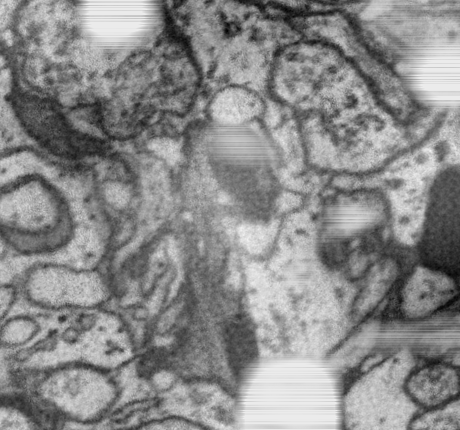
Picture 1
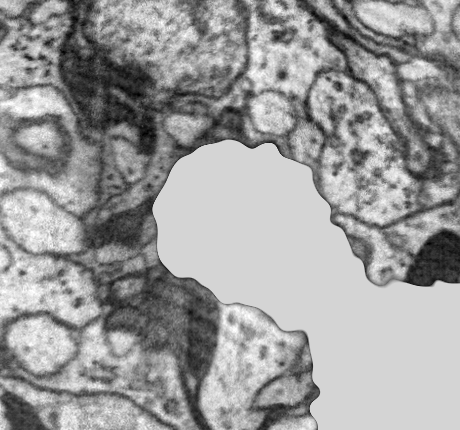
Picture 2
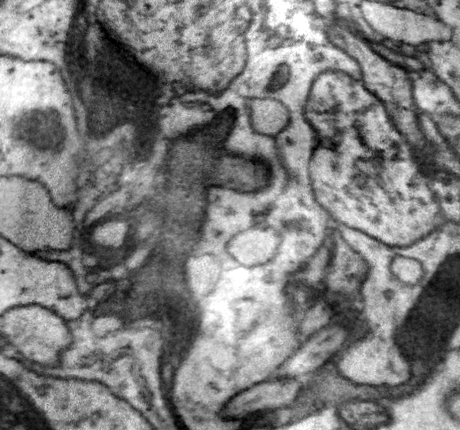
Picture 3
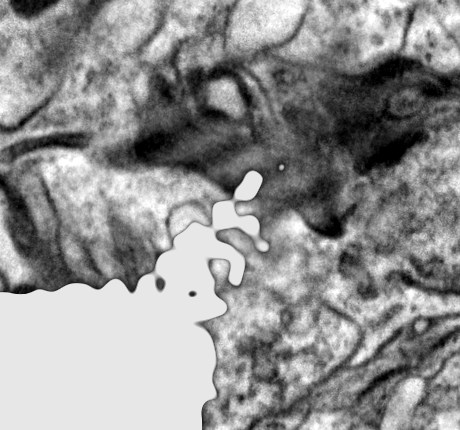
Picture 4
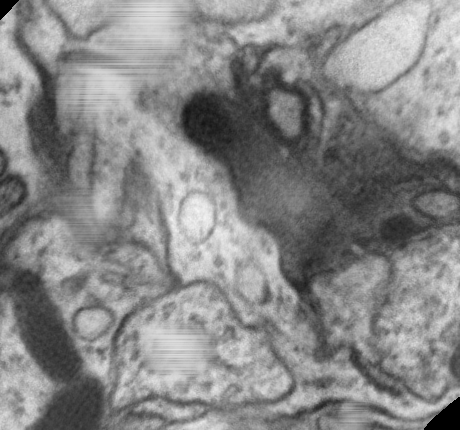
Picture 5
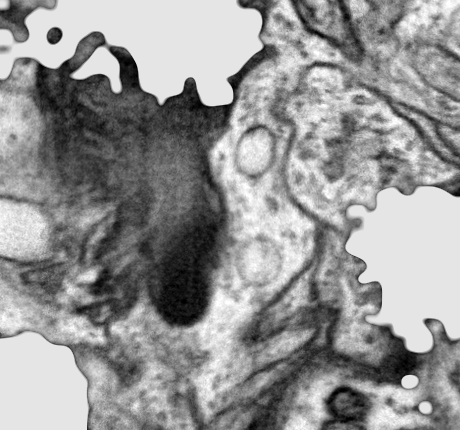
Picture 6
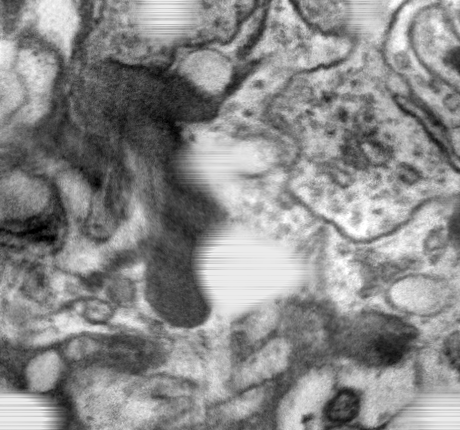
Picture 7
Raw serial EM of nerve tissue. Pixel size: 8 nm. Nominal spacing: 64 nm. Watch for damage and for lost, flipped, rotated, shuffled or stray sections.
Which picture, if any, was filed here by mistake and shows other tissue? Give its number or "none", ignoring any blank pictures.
none

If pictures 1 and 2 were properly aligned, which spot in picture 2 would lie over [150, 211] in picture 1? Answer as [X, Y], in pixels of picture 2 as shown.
[156, 181]

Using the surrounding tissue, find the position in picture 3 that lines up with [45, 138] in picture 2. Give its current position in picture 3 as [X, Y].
[50, 129]

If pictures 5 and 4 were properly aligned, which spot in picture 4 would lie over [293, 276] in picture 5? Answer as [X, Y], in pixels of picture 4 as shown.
[325, 226]

